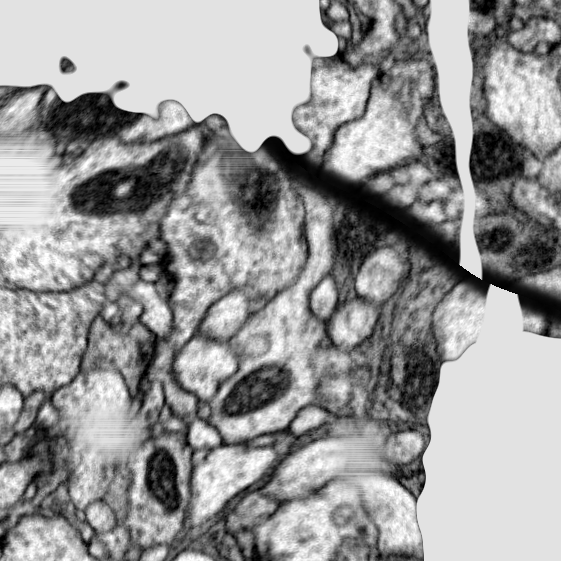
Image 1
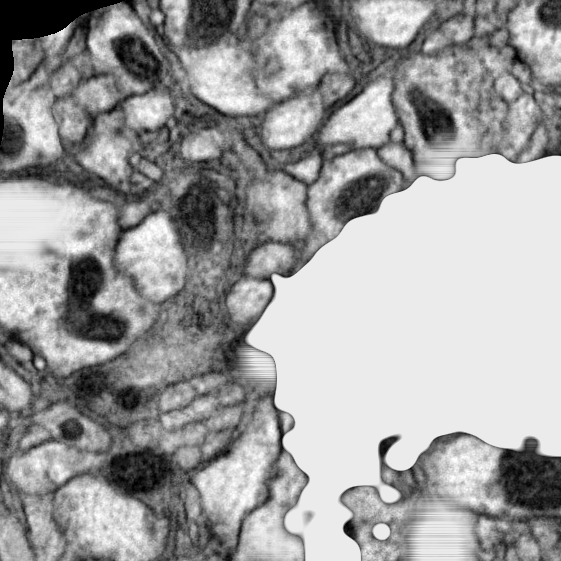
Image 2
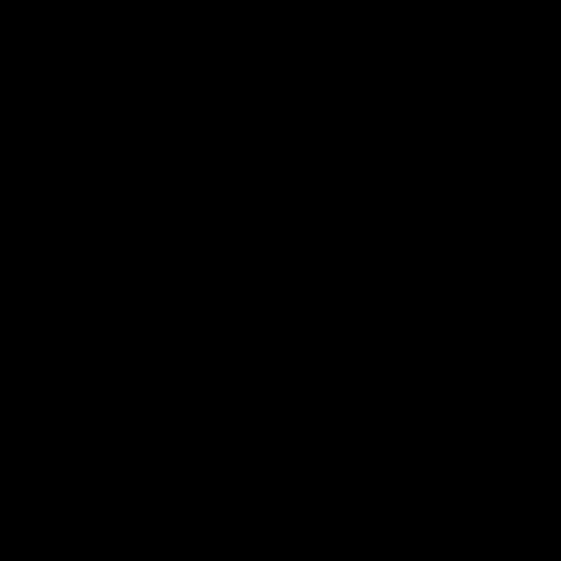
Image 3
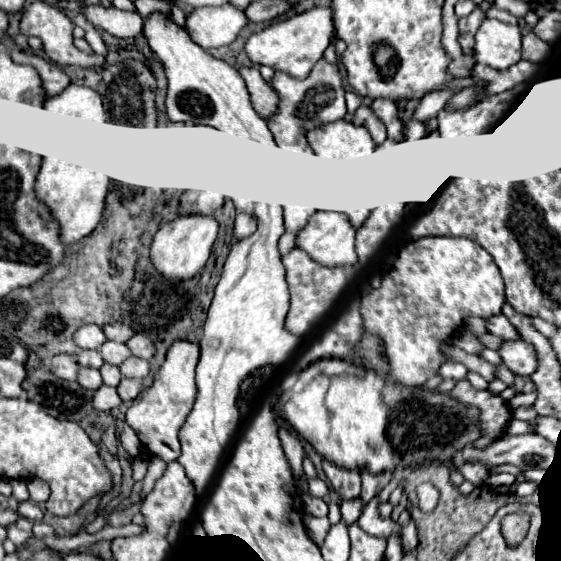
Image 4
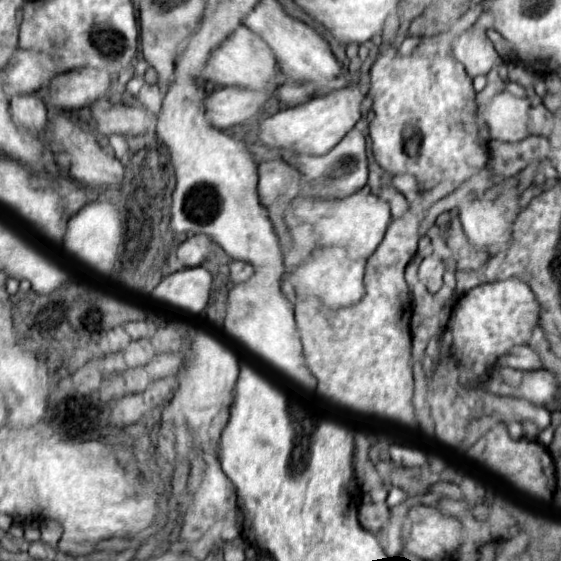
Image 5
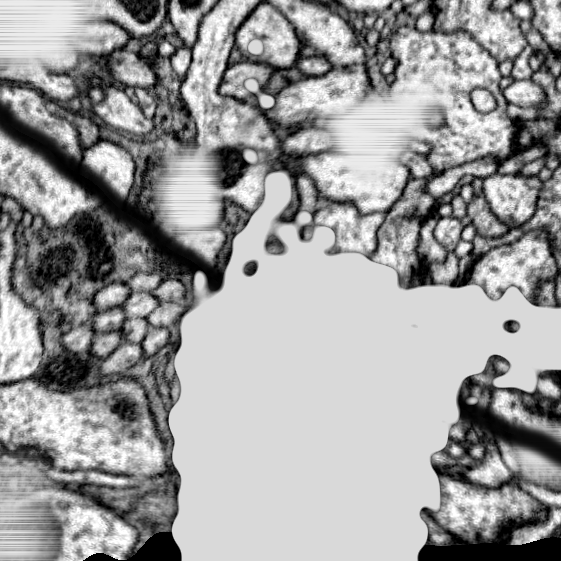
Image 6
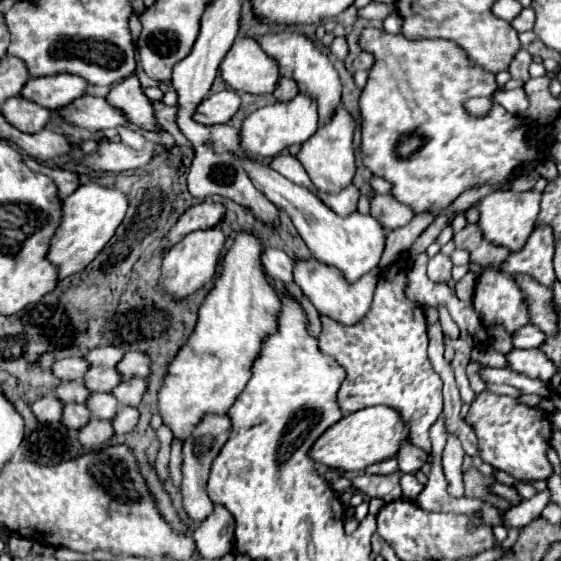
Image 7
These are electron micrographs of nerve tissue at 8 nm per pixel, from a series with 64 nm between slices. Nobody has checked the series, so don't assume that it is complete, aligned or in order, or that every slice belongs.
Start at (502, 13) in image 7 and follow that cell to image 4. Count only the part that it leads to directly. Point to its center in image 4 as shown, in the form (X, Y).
(398, 7)

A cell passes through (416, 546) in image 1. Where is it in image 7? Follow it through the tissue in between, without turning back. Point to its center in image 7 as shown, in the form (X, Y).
(245, 68)

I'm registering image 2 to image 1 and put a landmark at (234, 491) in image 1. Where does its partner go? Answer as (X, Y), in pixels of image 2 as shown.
(357, 100)

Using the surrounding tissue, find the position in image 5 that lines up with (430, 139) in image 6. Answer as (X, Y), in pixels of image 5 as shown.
(409, 175)

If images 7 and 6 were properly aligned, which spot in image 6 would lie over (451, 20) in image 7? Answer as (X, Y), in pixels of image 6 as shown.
(465, 15)

